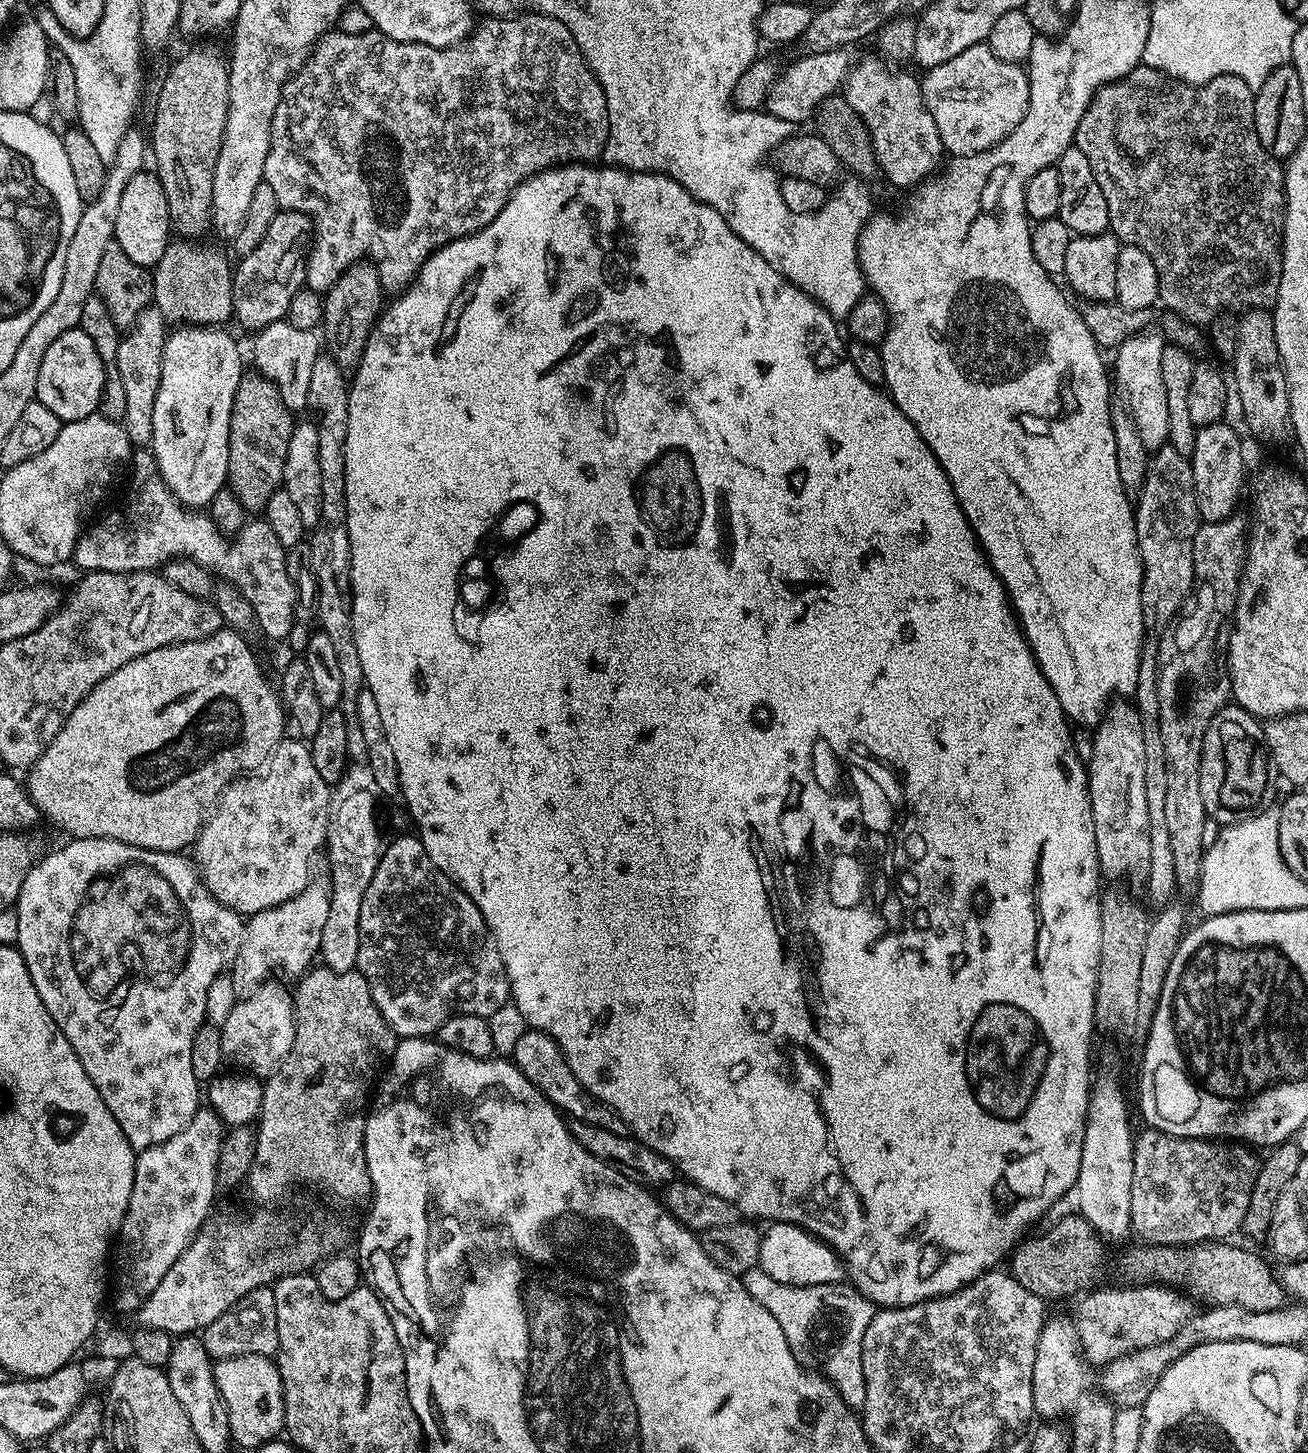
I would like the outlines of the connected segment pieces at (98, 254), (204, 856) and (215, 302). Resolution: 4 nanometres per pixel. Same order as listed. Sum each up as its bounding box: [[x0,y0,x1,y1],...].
[[65,128,150,272],[194,738,332,914],[151,239,234,326]]

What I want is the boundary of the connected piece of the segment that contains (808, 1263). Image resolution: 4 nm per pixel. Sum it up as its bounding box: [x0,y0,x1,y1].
[758,1223,846,1286]

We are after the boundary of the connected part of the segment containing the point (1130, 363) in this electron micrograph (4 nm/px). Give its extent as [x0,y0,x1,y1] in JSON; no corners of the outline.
[1114,328,1170,450]

